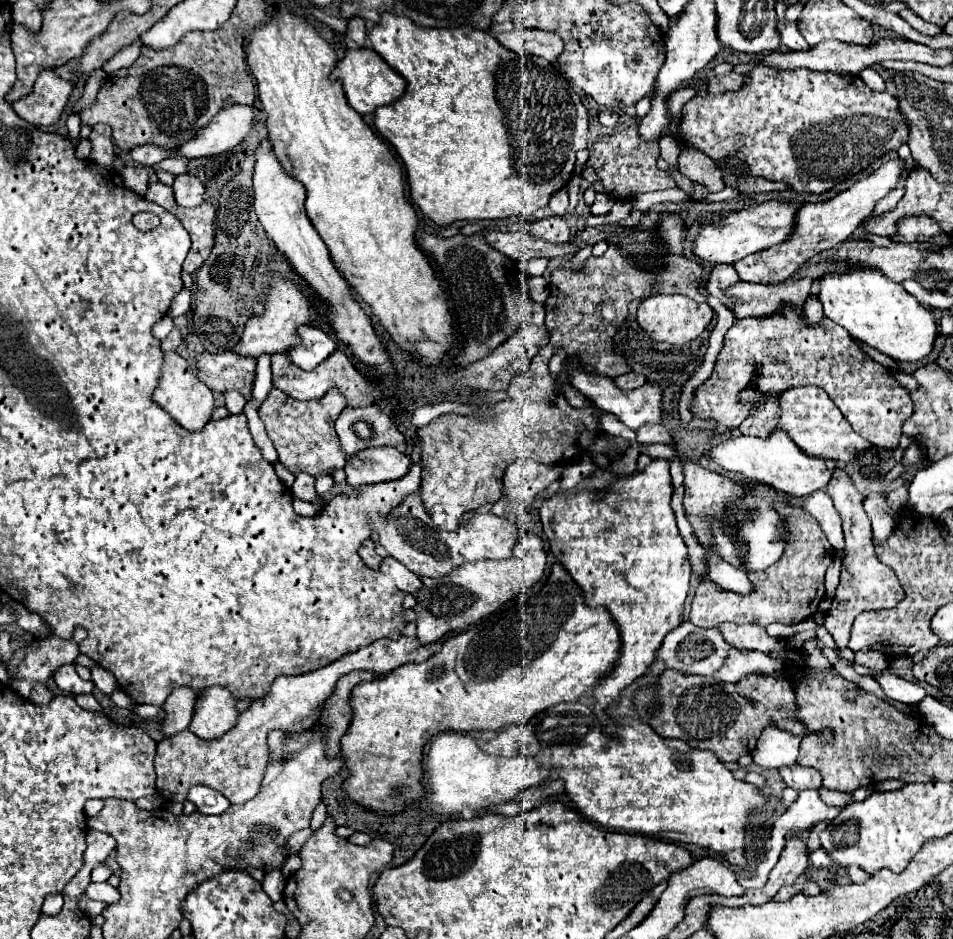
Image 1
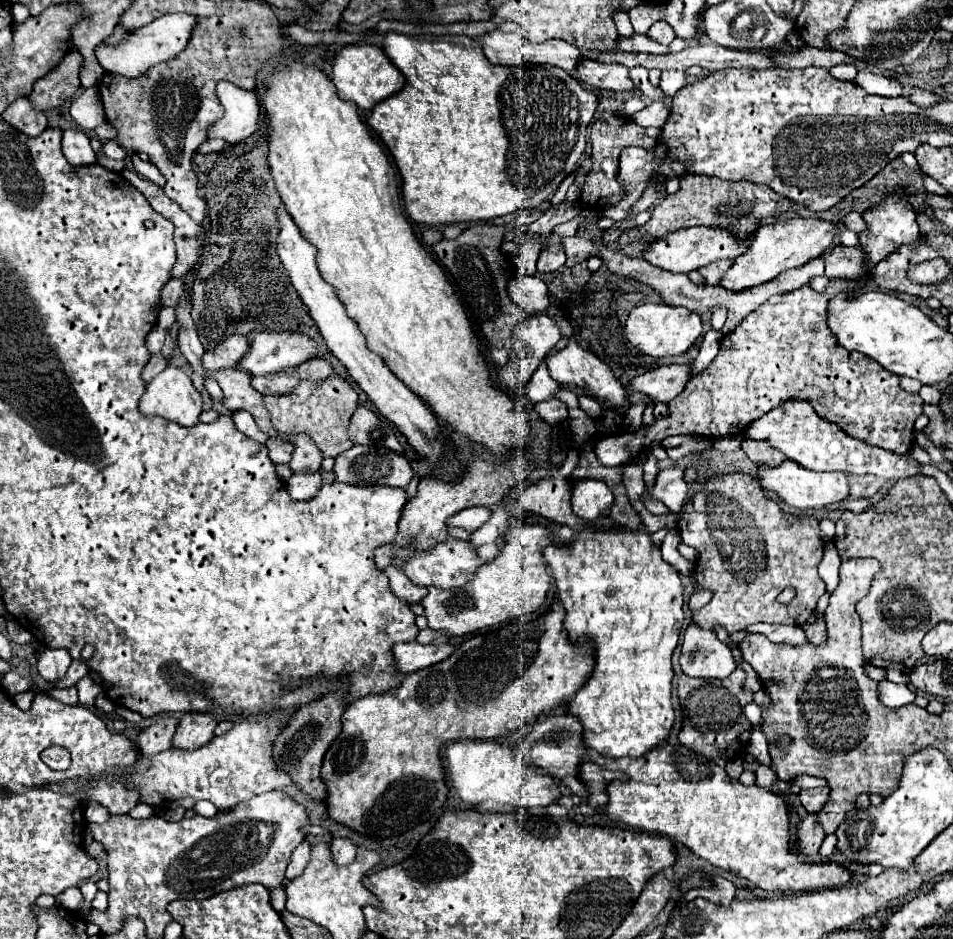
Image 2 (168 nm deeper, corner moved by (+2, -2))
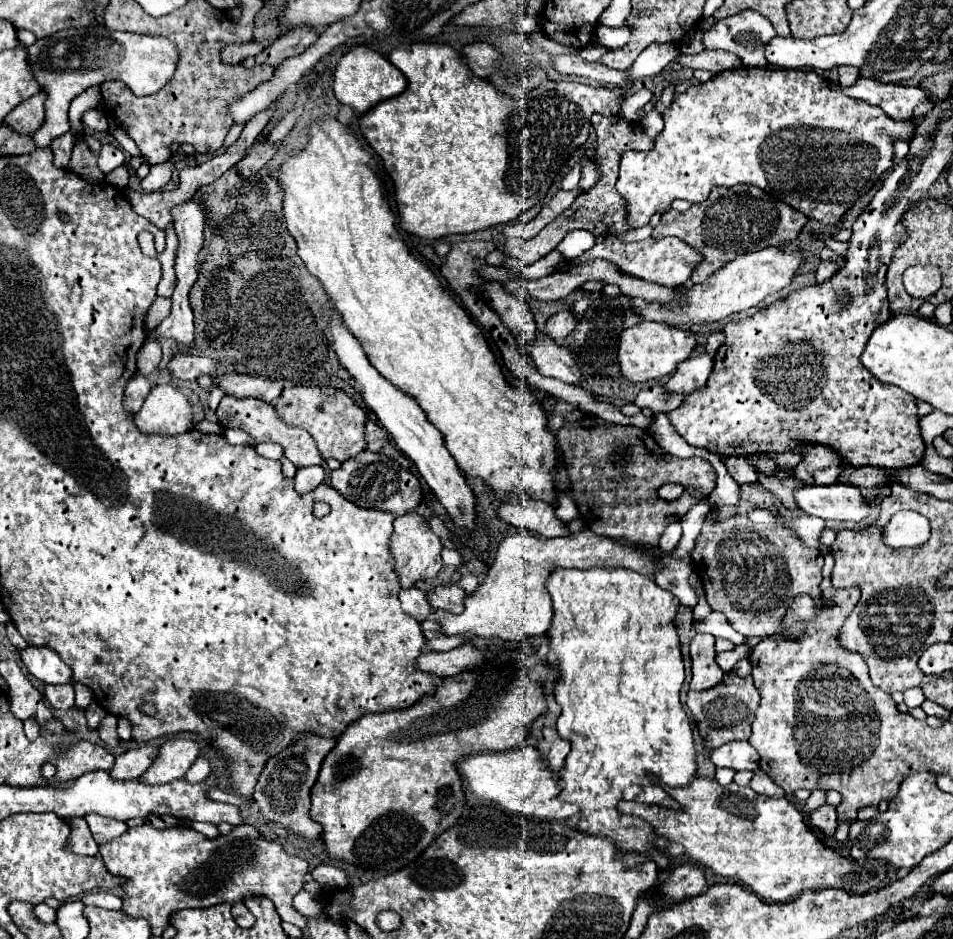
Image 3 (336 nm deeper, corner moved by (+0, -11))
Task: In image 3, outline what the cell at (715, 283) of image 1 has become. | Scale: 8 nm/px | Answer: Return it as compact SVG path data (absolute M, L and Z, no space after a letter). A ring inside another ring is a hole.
M736 185L732 189L714 187L710 191L710 197L702 203L692 205L688 211L666 211L654 227L652 237L678 237L690 247L696 247L696 251L702 253L702 261L692 271L692 283L704 283L714 271L730 263L732 259L764 249L764 247L784 247L786 243L796 241L802 227L806 225L808 217L790 207L788 203L768 195L766 191L754 187L754 185Z

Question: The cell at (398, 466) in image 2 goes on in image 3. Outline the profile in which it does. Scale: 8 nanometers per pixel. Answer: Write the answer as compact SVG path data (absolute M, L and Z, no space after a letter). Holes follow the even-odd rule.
M362 451L356 457L344 461L340 469L330 473L330 481L332 481L332 487L354 505L364 507L364 509L388 511L396 517L416 511L422 497L422 489L416 475L402 469L390 457L382 453L372 453L372 451Z

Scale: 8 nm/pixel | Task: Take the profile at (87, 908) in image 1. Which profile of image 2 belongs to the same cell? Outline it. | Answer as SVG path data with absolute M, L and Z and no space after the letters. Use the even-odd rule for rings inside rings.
M68 888L60 896L56 896L56 904L68 910L78 910L82 906L82 892L78 888Z

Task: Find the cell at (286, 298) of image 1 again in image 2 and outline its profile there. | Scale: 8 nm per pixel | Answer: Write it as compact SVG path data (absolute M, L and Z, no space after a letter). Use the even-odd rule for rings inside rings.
M234 334L220 342L214 350L204 354L204 368L206 370L220 370L220 368L234 368L250 350L250 338L242 334Z

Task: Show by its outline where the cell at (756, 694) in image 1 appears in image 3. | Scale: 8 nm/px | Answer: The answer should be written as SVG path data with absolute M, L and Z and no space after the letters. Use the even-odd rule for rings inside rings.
M726 673L724 679L706 691L690 691L688 693L688 707L692 715L698 719L698 731L704 739L704 749L710 753L712 749L750 737L750 725L754 721L754 713L758 709L760 695L752 683L752 677L738 677L736 673Z

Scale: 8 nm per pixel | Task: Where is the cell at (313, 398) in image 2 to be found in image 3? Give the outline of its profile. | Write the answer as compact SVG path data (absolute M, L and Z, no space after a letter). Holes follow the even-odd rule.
M292 387L284 389L278 403L274 405L278 415L294 427L300 427L312 435L312 439L318 445L318 451L324 459L338 459L346 461L360 451L366 449L364 439L364 427L366 427L366 413L342 391L330 389L330 387Z

